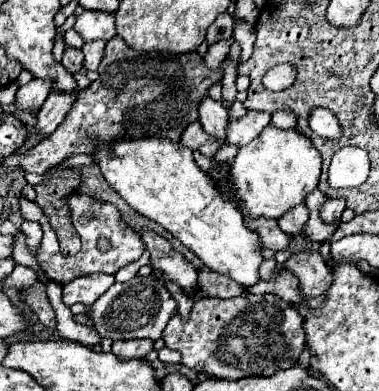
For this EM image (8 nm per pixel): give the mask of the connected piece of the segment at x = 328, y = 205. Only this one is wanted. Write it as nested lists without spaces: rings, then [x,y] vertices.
[[[327,198],[327,202],[321,208],[321,218],[327,224],[341,224],[341,212],[345,210],[345,202],[341,198]]]

